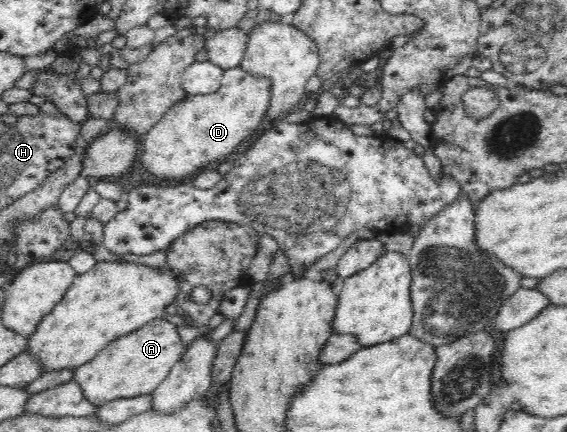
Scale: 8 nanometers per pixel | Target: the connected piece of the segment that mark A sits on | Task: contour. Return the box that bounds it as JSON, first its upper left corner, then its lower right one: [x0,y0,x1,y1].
[73,318,185,407]

